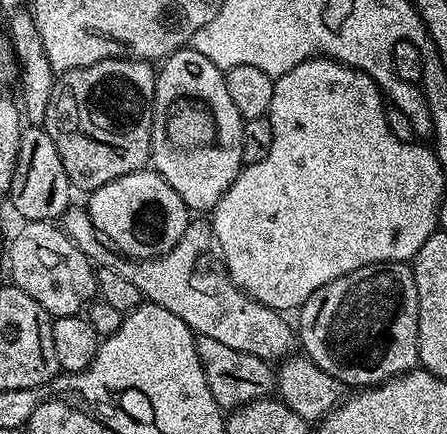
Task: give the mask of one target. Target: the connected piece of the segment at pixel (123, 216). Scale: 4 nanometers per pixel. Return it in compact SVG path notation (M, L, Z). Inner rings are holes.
M154 169L117 177L90 192L86 199L85 210L95 228L128 259L152 259L169 253L181 241L181 233L185 233L189 222L185 201Z

